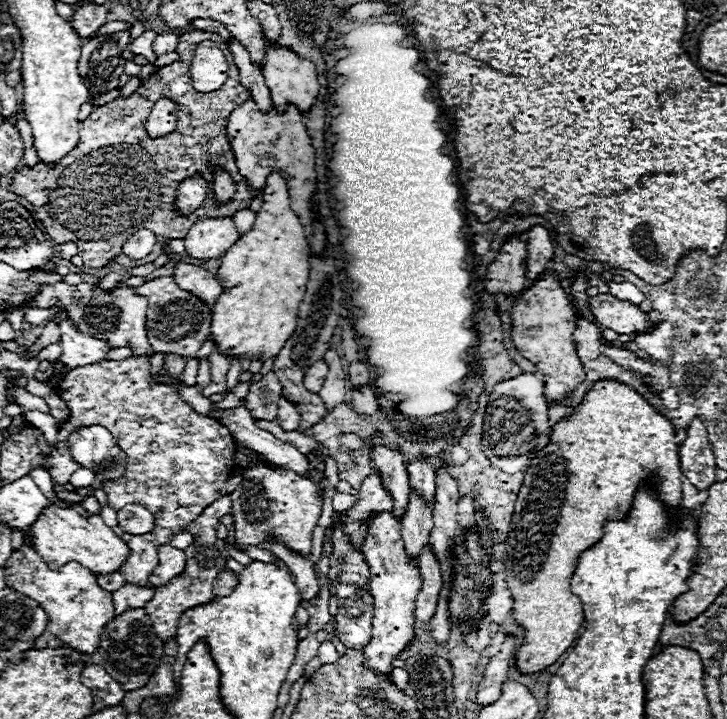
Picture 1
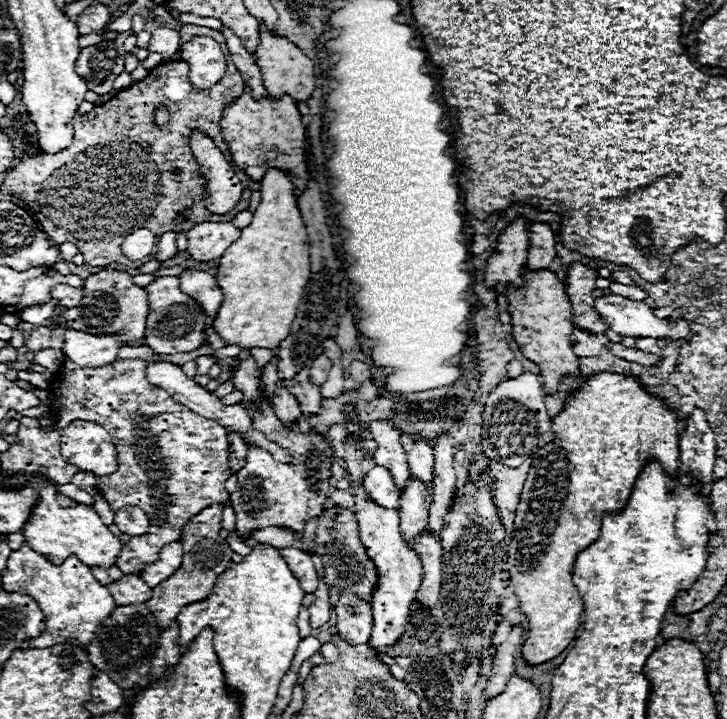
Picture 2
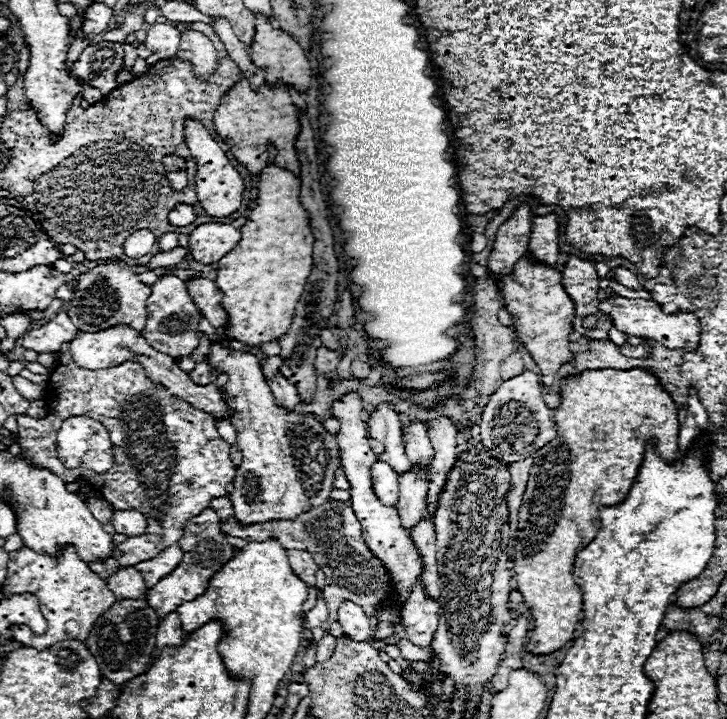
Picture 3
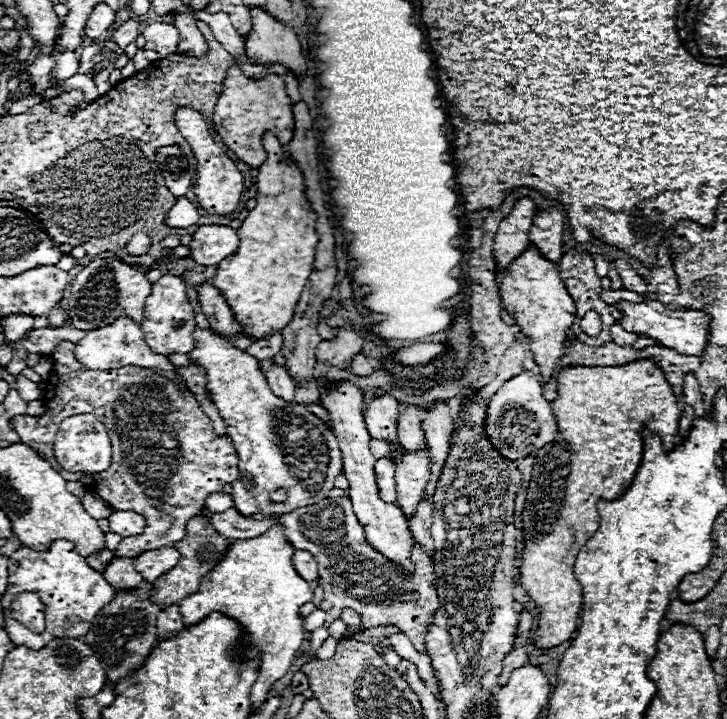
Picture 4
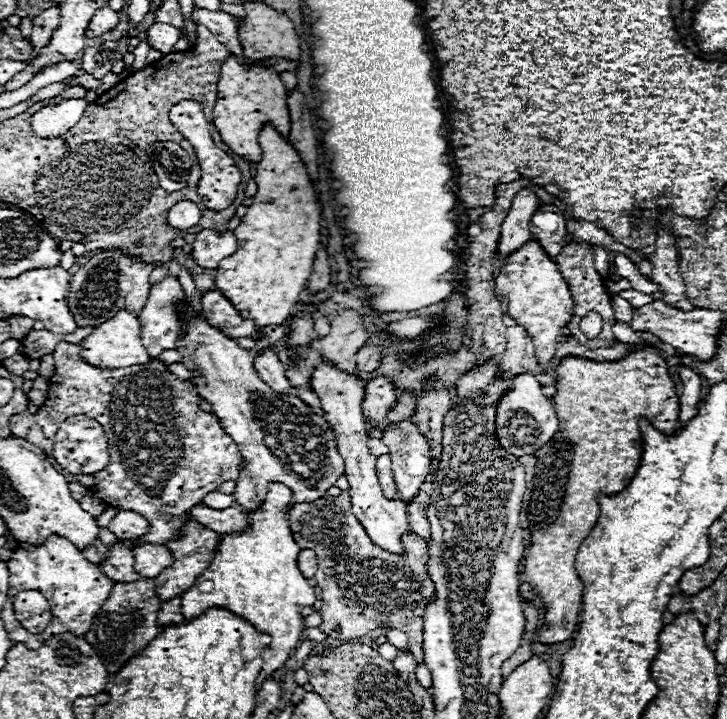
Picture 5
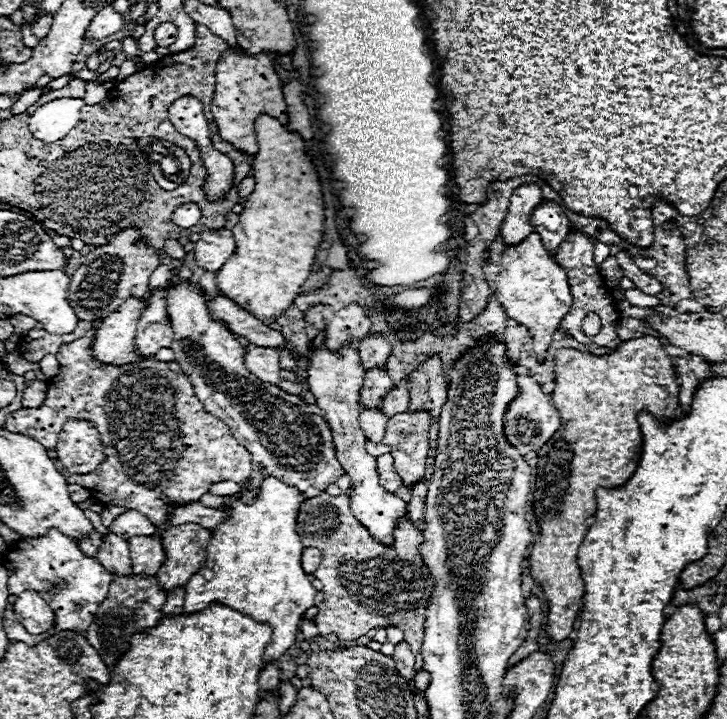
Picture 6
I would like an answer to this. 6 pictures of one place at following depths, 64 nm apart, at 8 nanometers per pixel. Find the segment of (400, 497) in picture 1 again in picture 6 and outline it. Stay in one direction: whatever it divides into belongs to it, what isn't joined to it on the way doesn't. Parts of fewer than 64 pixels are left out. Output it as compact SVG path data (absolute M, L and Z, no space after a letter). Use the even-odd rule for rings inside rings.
M380 366L380 368L370 368L364 372L364 384L360 388L360 402L362 406L368 408L376 408L382 406L384 394L388 390L392 390L392 378L388 376L388 372Z

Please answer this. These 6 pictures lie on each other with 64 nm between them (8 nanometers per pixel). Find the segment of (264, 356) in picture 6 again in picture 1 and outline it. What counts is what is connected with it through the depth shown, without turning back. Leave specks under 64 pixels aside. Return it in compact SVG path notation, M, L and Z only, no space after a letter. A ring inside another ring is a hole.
M284 396L278 398L278 416L276 416L276 422L284 428L284 430L296 430L300 426L300 412L298 408L286 400Z

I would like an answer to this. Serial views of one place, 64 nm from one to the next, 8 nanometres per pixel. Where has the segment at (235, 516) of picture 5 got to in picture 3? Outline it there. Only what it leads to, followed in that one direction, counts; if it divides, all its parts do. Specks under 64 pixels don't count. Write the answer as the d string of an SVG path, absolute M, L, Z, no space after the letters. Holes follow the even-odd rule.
M328 500L322 506L300 514L294 520L274 520L274 522L262 522L262 524L250 524L242 526L234 516L228 518L226 522L220 520L220 530L226 536L234 538L244 538L244 540L256 540L262 542L270 536L276 536L284 548L294 548L294 550L308 550L314 554L316 564L324 572L326 586L322 590L324 602L328 606L328 620L326 624L330 626L338 618L338 606L342 602L358 602L362 610L366 610L366 616L374 618L376 612L380 610L382 604L392 600L392 578L384 564L370 552L366 542L362 540L362 526L352 512L350 502L340 502L340 500ZM418 578L406 604L402 604L400 626L406 630L406 636L412 640L412 644L428 648L432 642L432 634L438 628L438 618L440 604L434 598L428 598L422 578Z

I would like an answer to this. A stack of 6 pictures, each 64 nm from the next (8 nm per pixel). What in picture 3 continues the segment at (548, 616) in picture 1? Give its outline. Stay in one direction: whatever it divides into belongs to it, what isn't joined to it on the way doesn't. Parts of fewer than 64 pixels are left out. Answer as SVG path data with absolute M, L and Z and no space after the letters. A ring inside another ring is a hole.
M648 368L584 370L564 378L560 382L560 406L554 408L554 424L558 436L534 454L534 466L518 514L518 538L512 554L516 588L534 616L534 630L526 644L526 650L532 654L550 654L574 638L572 632L582 614L582 592L572 576L578 546L580 550L586 548L596 536L600 506L614 506L626 498L644 460L646 442L654 440L664 460L674 462L678 456L678 408L656 374Z

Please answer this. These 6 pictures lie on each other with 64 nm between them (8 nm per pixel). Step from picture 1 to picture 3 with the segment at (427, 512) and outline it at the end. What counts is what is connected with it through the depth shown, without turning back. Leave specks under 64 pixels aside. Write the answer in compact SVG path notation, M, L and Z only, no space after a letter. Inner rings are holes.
M412 466L406 474L398 478L400 482L400 498L398 498L398 512L402 518L402 524L406 528L412 528L418 524L426 512L426 492L428 492L428 474L426 470Z

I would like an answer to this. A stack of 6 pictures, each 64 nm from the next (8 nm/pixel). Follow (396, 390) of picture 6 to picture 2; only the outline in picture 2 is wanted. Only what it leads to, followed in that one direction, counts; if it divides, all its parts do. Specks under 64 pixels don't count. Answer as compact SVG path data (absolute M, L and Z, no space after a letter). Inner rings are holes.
M414 440L412 448L408 448L408 464L410 474L420 478L430 486L432 482L432 468L434 468L434 450L426 440Z

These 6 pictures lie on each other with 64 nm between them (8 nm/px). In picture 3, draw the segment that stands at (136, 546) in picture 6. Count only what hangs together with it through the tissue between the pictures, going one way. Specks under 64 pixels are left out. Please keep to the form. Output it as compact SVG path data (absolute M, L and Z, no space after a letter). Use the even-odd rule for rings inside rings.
M168 546L166 550L162 550L158 556L146 560L146 562L140 562L138 566L134 566L148 588L152 588L158 580L162 580L166 574L170 574L182 560L182 550L178 546Z

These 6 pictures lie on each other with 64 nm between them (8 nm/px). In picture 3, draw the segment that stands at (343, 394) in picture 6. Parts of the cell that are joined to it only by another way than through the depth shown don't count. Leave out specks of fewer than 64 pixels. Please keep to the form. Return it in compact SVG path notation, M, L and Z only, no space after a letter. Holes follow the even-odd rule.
M350 392L350 394L342 396L338 402L332 402L330 406L334 410L334 418L340 422L340 432L336 434L336 438L338 438L338 446L340 446L340 452L342 452L342 468L344 468L344 474L350 482L352 510L362 524L364 542L368 544L372 554L376 554L376 558L380 558L384 562L384 566L388 568L388 572L392 574L392 580L394 580L394 586L396 586L396 600L404 602L406 596L410 594L410 588L414 586L416 578L422 572L422 564L420 564L418 550L416 550L416 546L410 538L410 530L406 530L400 522L398 510L394 506L390 506L390 508L384 506L372 490L370 468L376 462L376 456L368 446L366 422L360 416L362 414L362 400L356 392Z

